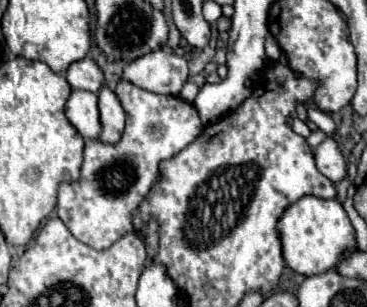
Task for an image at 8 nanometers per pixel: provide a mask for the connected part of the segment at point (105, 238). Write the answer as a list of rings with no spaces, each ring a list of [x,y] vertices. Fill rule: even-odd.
[[[123,80],[117,84],[115,94],[127,114],[127,124],[125,124],[121,140],[113,146],[103,144],[99,140],[85,142],[85,160],[83,160],[83,168],[81,168],[81,178],[71,184],[61,184],[59,200],[57,200],[57,214],[63,220],[63,224],[71,230],[71,234],[79,242],[83,242],[95,250],[107,250],[123,234],[133,232],[131,212],[137,208],[137,204],[145,198],[145,194],[151,190],[153,182],[157,180],[159,162],[175,156],[179,150],[183,150],[187,144],[191,144],[201,134],[201,128],[203,128],[195,106],[181,98],[153,94],[153,92],[141,90]]]

